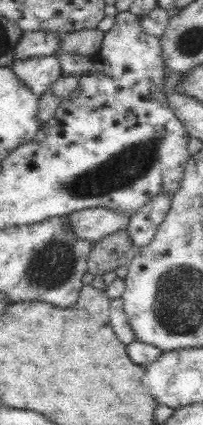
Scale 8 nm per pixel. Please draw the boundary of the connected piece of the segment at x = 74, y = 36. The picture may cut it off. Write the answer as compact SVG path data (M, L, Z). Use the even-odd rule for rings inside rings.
M97 28L61 34L56 55L70 54L93 57L100 51L102 39L104 39L104 32L99 31Z

